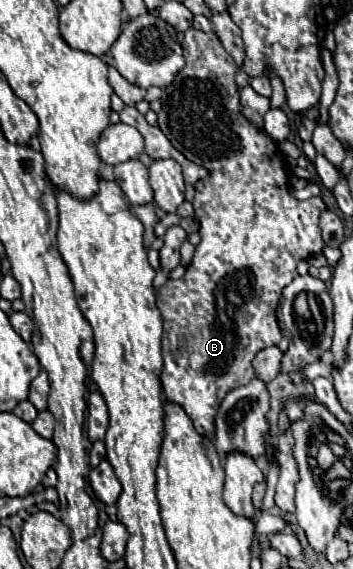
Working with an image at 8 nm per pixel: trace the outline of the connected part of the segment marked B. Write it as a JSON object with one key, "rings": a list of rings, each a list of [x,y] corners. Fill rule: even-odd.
{"rings":[[[189,27],[185,31],[183,47],[187,65],[175,81],[165,87],[159,129],[187,159],[205,165],[209,177],[195,185],[197,193],[193,209],[199,221],[201,243],[195,247],[193,261],[181,279],[169,279],[161,289],[157,289],[157,307],[163,315],[161,383],[165,399],[179,403],[201,435],[213,437],[213,419],[223,397],[231,389],[247,385],[255,377],[251,363],[257,351],[279,345],[283,337],[275,317],[281,291],[295,279],[299,259],[309,259],[323,251],[325,243],[321,239],[319,215],[325,209],[325,203],[321,197],[311,197],[307,201],[291,197],[289,175],[281,155],[275,155],[273,141],[241,115],[235,85],[237,63],[223,49],[219,37]],[[215,179],[221,181],[211,189]]]}

